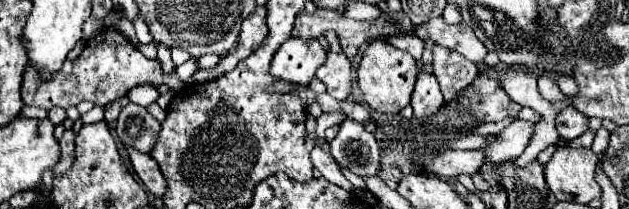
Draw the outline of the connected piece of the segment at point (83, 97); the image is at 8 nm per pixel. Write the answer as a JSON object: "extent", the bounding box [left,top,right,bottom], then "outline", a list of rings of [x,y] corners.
{"extent":[22,27,180,109],"outline":[[[104,27],[96,37],[88,39],[80,59],[74,61],[74,67],[68,75],[62,71],[54,73],[50,81],[38,81],[38,73],[34,69],[24,69],[24,81],[22,81],[22,101],[24,105],[36,105],[42,109],[50,109],[54,105],[68,109],[70,105],[78,105],[82,101],[90,101],[94,105],[106,107],[108,103],[124,97],[132,87],[150,83],[150,85],[162,85],[166,83],[170,89],[176,89],[180,85],[178,75],[166,77],[162,73],[158,59],[146,59],[128,39],[120,35],[114,27]]]}

